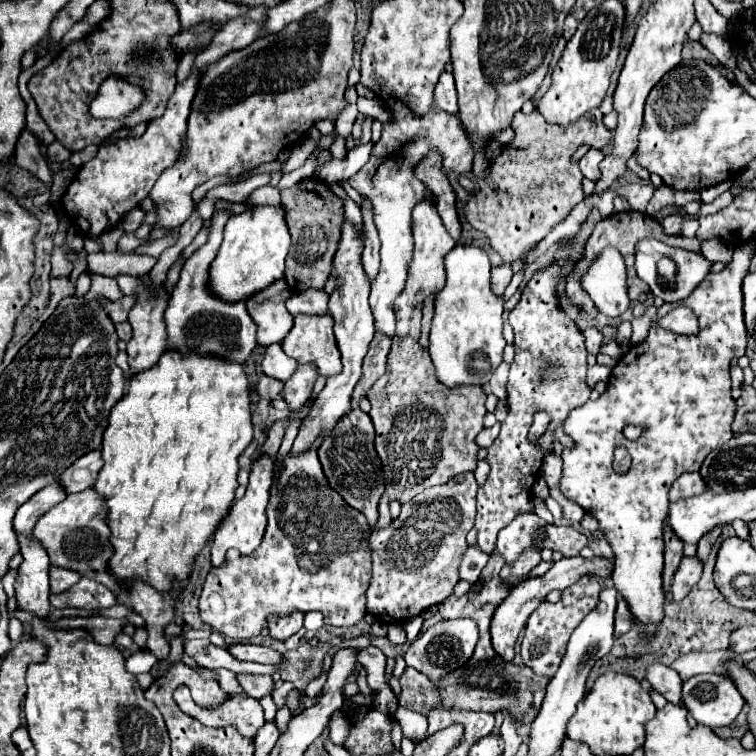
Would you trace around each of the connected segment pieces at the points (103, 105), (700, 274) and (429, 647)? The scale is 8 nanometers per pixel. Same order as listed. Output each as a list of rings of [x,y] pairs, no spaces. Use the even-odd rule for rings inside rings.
[[[110,75],[102,81],[96,97],[90,103],[90,115],[94,119],[126,119],[142,101],[146,93],[140,85],[128,81],[122,75]]]
[[[682,249],[658,251],[658,255],[652,255],[652,259],[658,261],[656,257],[670,257],[676,263],[674,283],[668,283],[658,273],[658,267],[638,267],[638,251],[636,251],[636,271],[638,271],[640,279],[654,281],[654,283],[648,283],[648,287],[652,289],[652,293],[656,297],[660,297],[668,303],[676,303],[676,301],[686,299],[694,291],[694,287],[698,287],[698,283],[712,269],[712,263],[702,253],[694,253],[694,251],[682,251]]]
[[[440,619],[410,643],[404,659],[408,667],[418,669],[426,677],[438,679],[448,671],[464,665],[470,659],[476,641],[478,641],[478,627],[472,619]]]

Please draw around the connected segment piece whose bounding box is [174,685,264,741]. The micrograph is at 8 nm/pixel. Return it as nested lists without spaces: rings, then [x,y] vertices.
[[[180,685],[174,691],[174,701],[178,707],[196,717],[200,723],[208,727],[226,727],[234,725],[238,727],[238,733],[246,739],[254,739],[258,729],[264,725],[264,709],[258,699],[250,697],[248,693],[228,693],[228,699],[222,701],[220,705],[212,707],[200,707],[198,703],[192,701],[190,689],[186,685]]]

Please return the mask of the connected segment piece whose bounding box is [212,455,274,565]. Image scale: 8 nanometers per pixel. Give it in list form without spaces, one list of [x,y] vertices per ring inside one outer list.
[[[260,455],[254,459],[250,467],[250,483],[246,487],[246,493],[242,499],[234,501],[230,505],[230,513],[222,519],[222,525],[218,525],[214,539],[212,539],[212,565],[222,565],[228,549],[238,549],[242,555],[250,555],[262,541],[264,529],[266,529],[266,505],[270,497],[270,485],[274,475],[274,459],[268,455]]]

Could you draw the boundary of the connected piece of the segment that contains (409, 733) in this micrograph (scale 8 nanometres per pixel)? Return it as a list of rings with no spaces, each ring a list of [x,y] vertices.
[[[398,707],[394,719],[402,725],[404,737],[408,737],[410,741],[426,741],[426,717],[412,713],[404,707]]]

